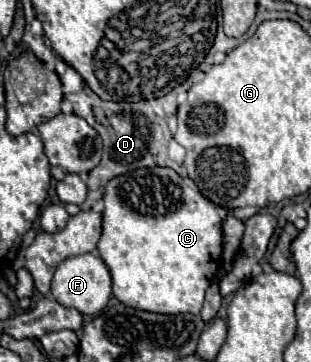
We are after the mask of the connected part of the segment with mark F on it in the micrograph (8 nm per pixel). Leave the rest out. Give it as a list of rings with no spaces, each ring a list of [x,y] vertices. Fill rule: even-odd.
[[[98,253],[76,255],[76,257],[70,257],[58,265],[54,279],[52,279],[52,291],[50,293],[64,307],[74,307],[82,315],[98,315],[110,299],[112,277],[110,277],[106,263],[102,261],[102,257]]]

